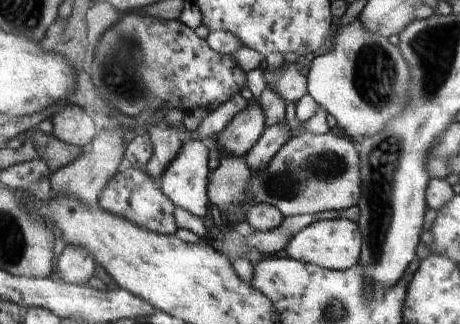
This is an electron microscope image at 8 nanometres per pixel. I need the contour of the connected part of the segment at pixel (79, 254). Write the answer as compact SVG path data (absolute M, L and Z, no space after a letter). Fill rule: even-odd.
M66 244L58 259L58 271L69 284L82 285L94 275L96 263L84 246Z

